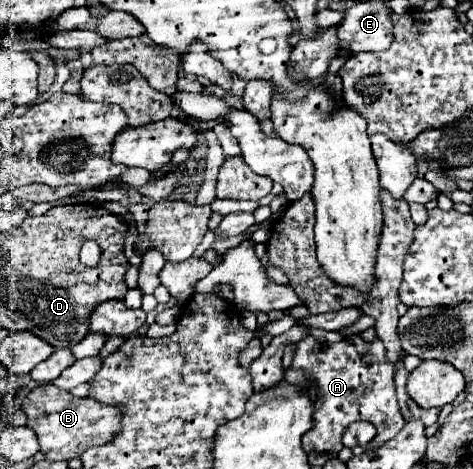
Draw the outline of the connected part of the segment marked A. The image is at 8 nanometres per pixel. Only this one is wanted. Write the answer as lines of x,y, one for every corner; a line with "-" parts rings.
376,337
370,343
368,353
358,353
356,345
348,339
332,345
320,345
318,341
302,339
294,351
294,363
284,371
284,381
306,389
314,397
312,429
302,439
306,453
338,453
342,449
342,431
354,421
370,421
376,427
376,437
368,444
368,450
378,449
392,439
402,427
404,419
396,403
394,393
394,365
386,357
382,341

